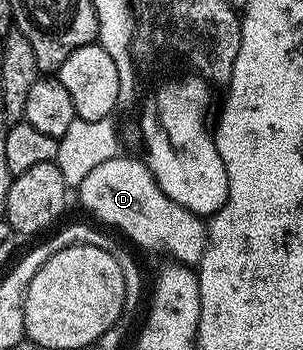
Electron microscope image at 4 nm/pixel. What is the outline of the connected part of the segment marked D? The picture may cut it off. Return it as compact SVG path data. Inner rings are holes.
M117 157L97 165L78 186L80 203L108 227L117 227L126 238L148 251L161 251L180 265L199 264L208 247L206 223L201 216L168 199L156 184L147 162Z

